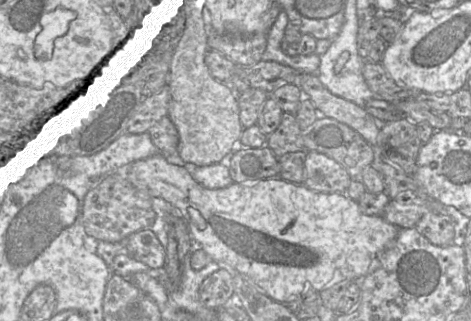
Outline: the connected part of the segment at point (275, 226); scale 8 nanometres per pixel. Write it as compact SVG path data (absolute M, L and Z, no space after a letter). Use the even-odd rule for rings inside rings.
M156 154L151 157L134 161L128 165L118 168L115 173L126 178L135 188L146 193L150 197L161 197L172 204L181 214L185 221L190 236L196 242L200 249L203 249L210 258L217 263L224 263L233 270L248 276L254 283L262 290L268 297L280 303L286 303L291 300L296 300L298 296L304 291L322 291L325 287L334 282L349 279L360 281L366 276L375 266L375 259L378 254L397 236L399 228L387 222L381 215L366 215L358 205L358 202L345 197L341 193L322 193L309 189L304 184L296 184L286 181L279 176L255 181L248 181L245 183L233 182L223 188L209 189L205 188L196 182L188 171L178 165L168 162L161 154ZM193 207L197 209L205 221L205 228L199 227L192 221L189 216L188 208Z

